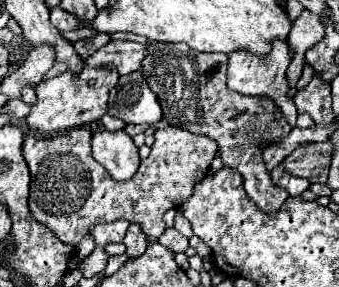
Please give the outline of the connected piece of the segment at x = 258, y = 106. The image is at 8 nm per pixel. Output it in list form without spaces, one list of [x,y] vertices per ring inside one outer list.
[[[146,43],[148,57],[142,59],[140,73],[146,77],[148,87],[158,97],[164,111],[164,119],[170,125],[182,127],[192,133],[204,133],[218,141],[222,161],[226,167],[240,171],[244,177],[244,189],[256,207],[274,217],[288,193],[270,181],[262,161],[262,149],[256,147],[260,139],[282,139],[292,127],[280,115],[280,109],[272,99],[246,97],[226,89],[226,65],[228,55],[200,53],[184,43]]]

